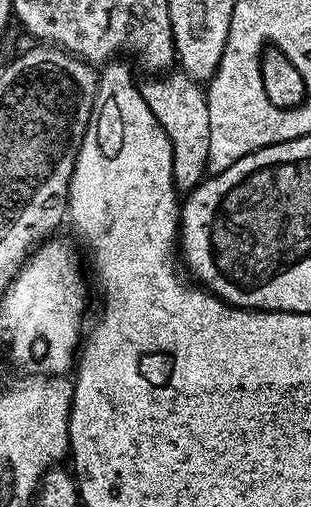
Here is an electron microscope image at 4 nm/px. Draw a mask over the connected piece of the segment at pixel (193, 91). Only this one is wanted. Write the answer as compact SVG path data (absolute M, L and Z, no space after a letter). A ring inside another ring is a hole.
M181 70L174 71L169 73L170 80L150 78L154 80L148 81L146 85L143 83L140 91L144 102L148 102L152 114L158 119L174 147L172 170L175 185L179 193L188 194L196 184L201 184L207 175L208 102L203 85L199 81L190 79Z

